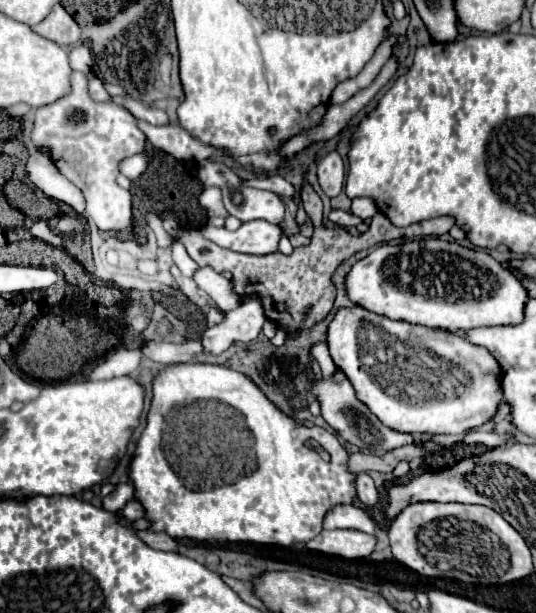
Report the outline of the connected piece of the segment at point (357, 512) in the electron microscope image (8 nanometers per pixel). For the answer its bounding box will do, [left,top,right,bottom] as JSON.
[324,504,378,536]

